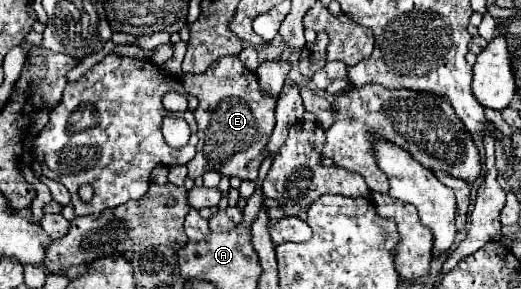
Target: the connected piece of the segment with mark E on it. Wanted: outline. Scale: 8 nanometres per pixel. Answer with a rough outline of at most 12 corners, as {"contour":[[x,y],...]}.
{"contour":[[231,55],[181,75],[199,99],[189,177],[257,181],[275,97]]}

